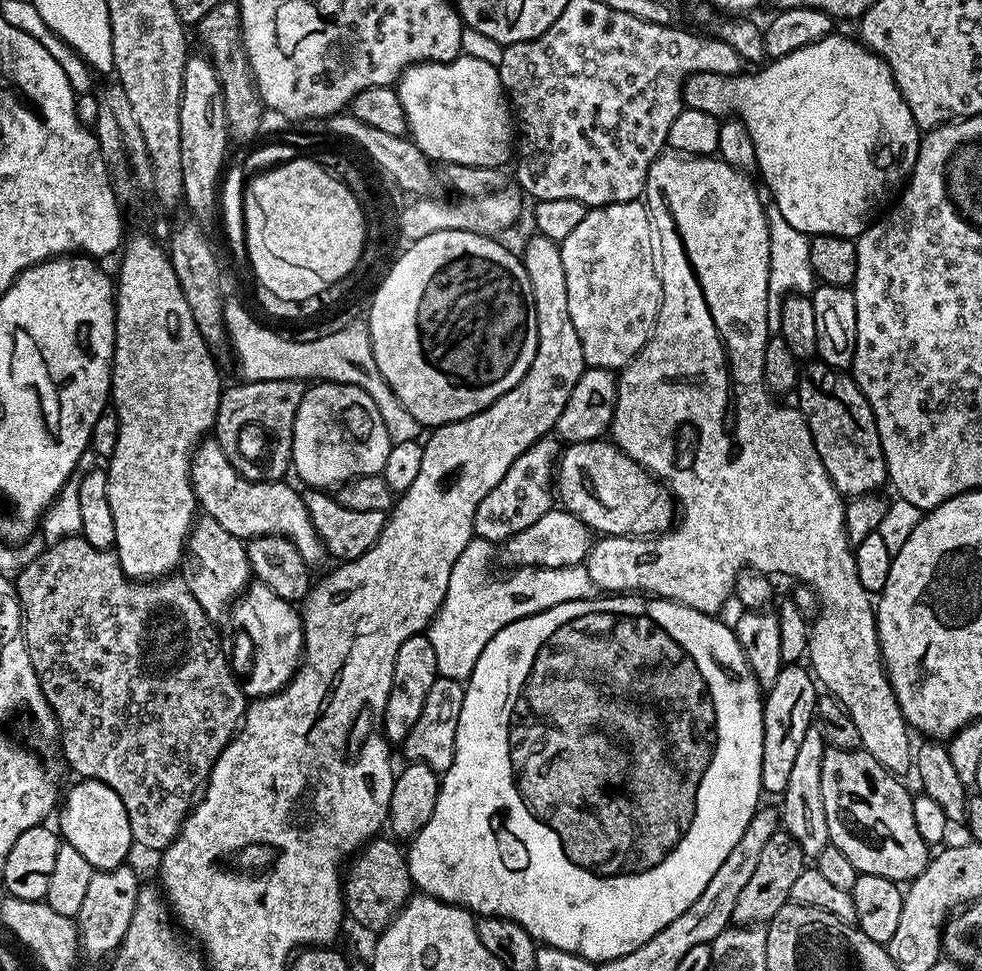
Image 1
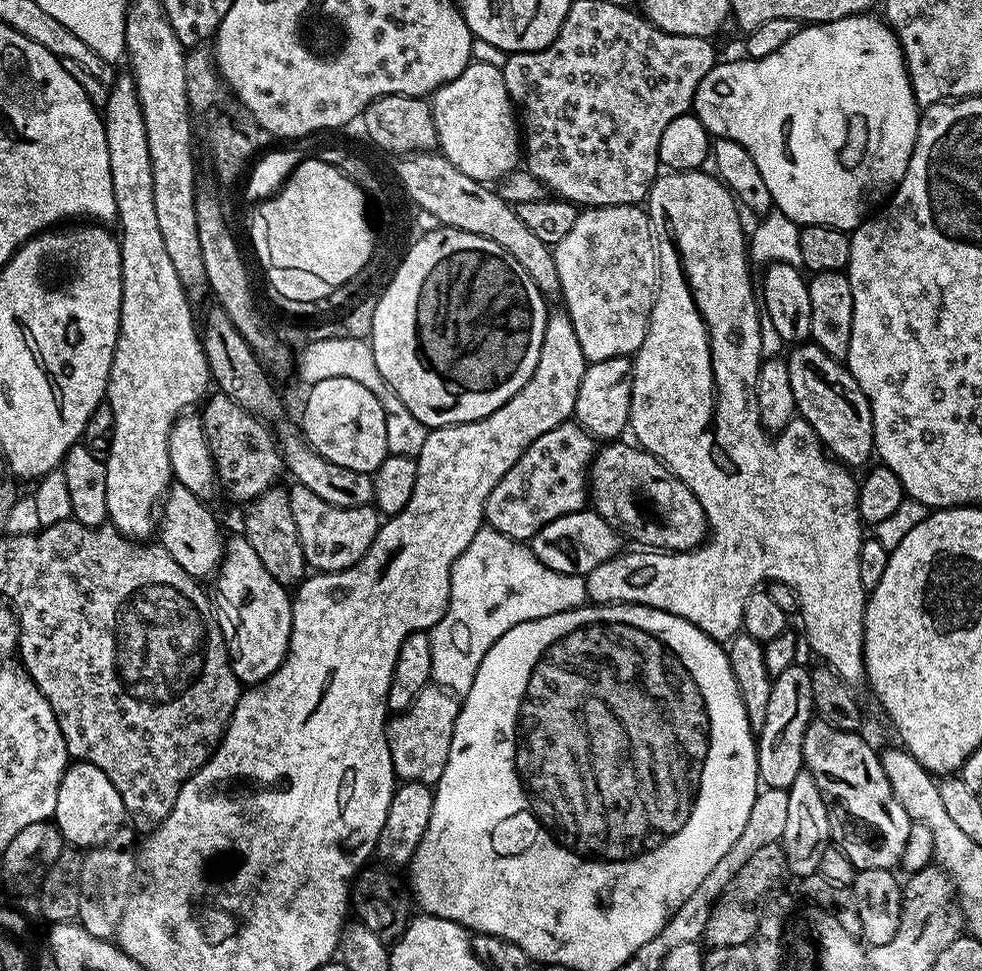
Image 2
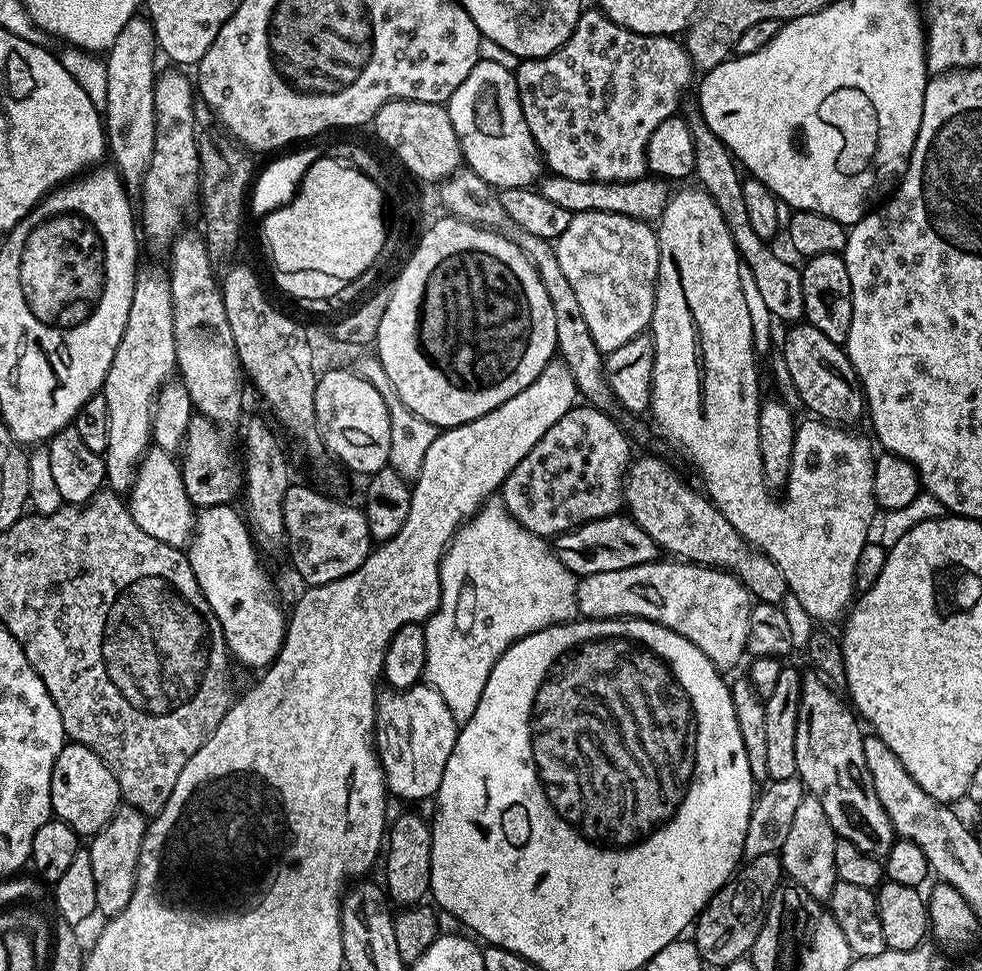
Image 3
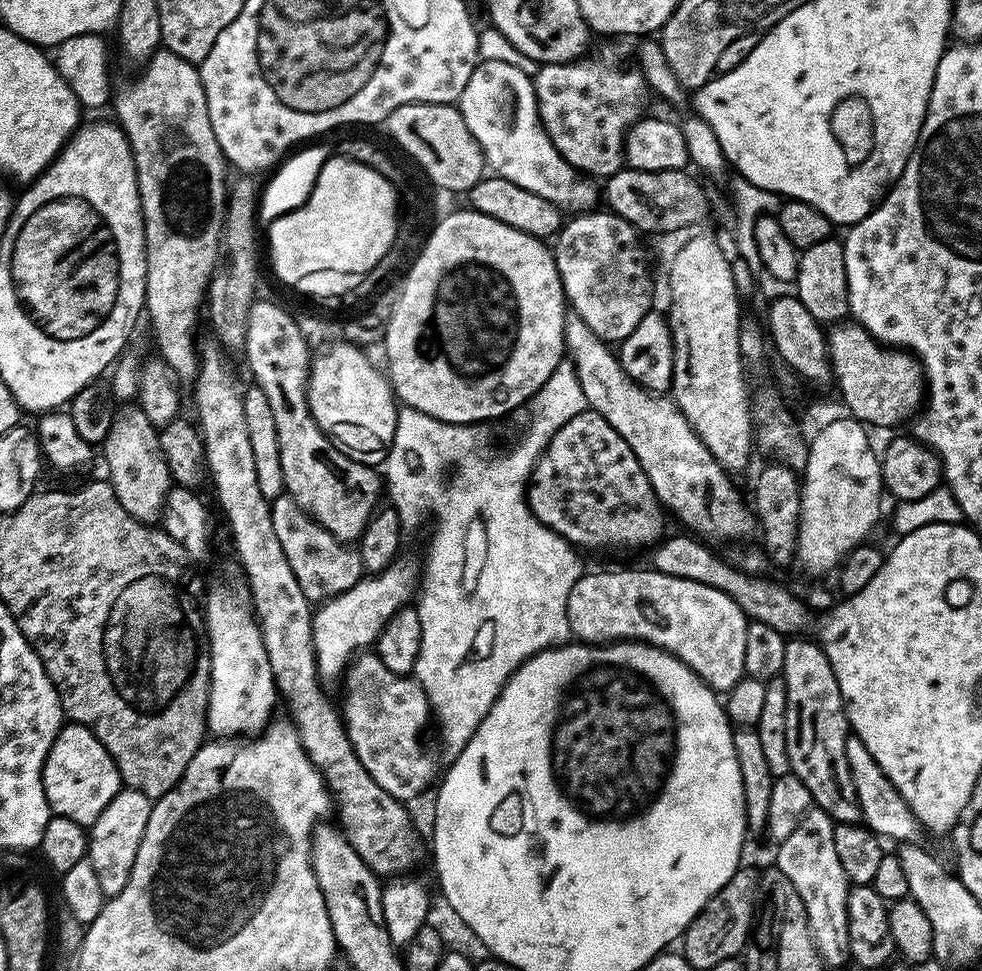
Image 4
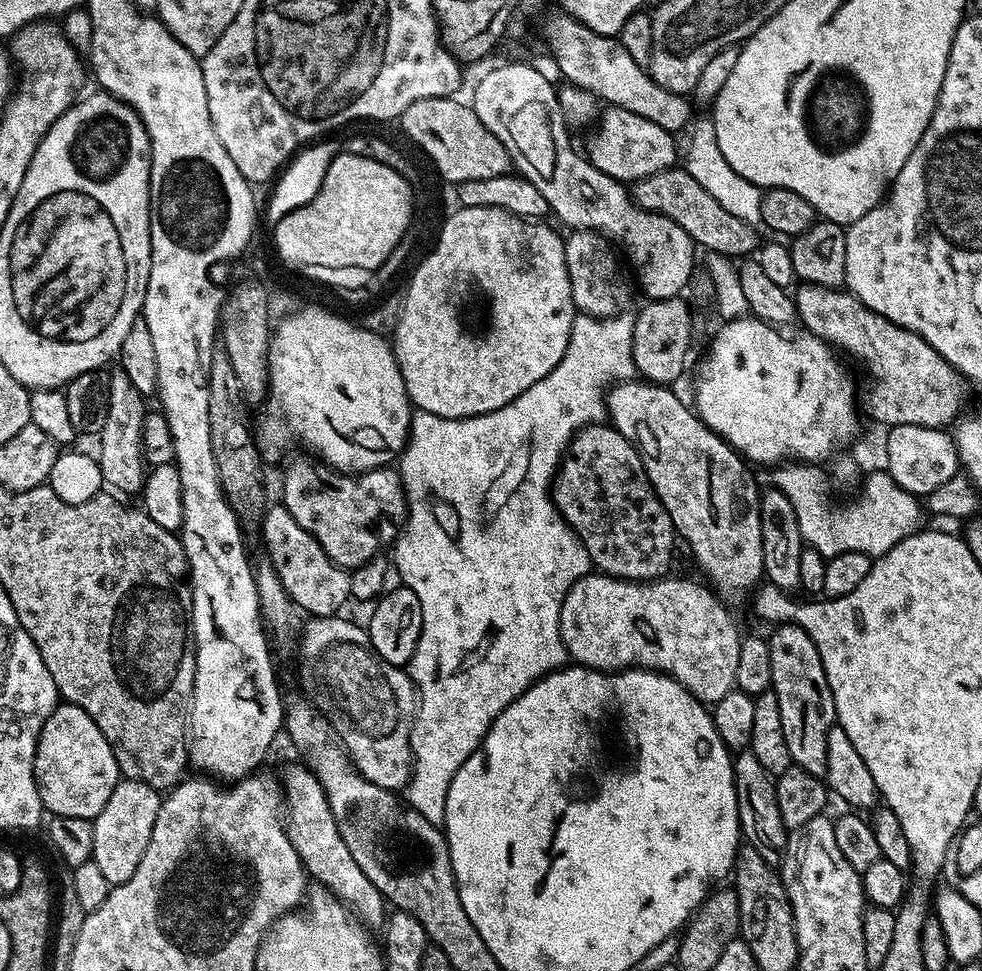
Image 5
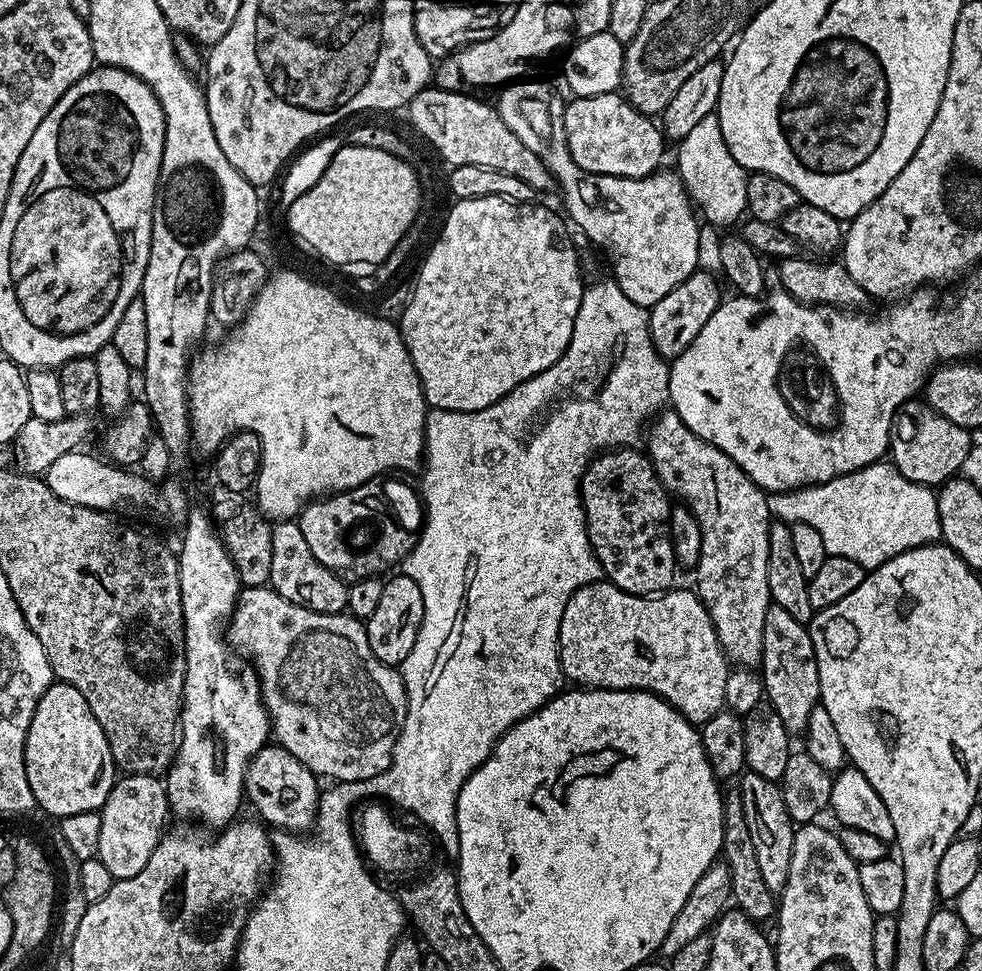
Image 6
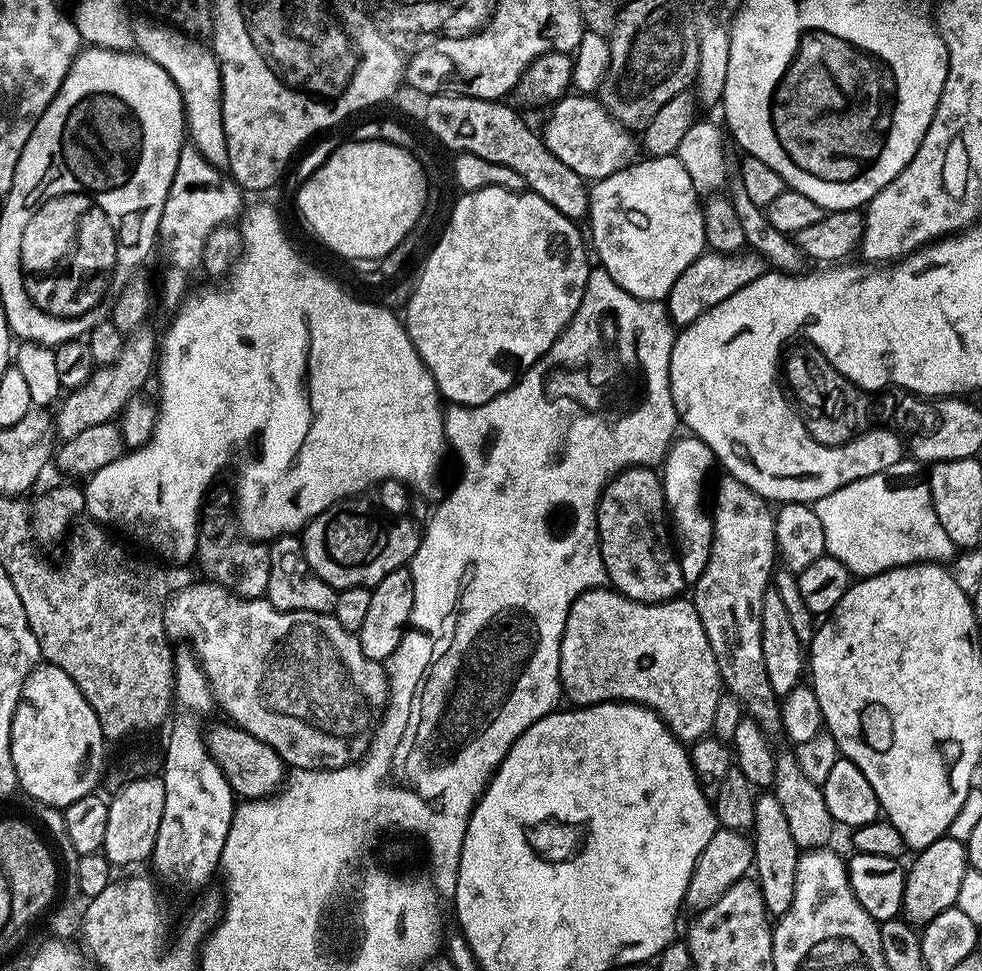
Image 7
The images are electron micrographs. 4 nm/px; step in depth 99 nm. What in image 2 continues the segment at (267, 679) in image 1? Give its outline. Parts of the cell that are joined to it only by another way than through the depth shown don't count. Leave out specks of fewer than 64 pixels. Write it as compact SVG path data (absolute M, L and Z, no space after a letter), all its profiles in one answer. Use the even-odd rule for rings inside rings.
M242 534L229 539L222 567L215 573L214 611L220 622L224 643L228 645L232 669L241 685L260 684L282 662L290 646L292 633L292 596L266 571L254 546Z

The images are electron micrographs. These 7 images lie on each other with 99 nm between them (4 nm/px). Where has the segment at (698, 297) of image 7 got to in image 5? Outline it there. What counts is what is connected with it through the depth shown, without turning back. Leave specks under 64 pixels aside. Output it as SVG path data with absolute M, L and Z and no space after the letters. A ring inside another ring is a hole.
M680 296L653 300L645 305L632 321L632 363L645 381L661 386L675 385L675 380L684 372L684 359L692 344L692 312Z

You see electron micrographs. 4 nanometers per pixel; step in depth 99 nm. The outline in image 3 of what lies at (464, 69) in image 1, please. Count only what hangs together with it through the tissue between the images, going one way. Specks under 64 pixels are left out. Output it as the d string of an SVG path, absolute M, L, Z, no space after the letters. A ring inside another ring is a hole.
M477 60L474 70L466 74L466 82L454 90L446 107L454 134L458 134L463 163L478 178L497 190L527 188L541 179L540 147L530 134L530 126L526 126L513 69L498 66L498 62Z

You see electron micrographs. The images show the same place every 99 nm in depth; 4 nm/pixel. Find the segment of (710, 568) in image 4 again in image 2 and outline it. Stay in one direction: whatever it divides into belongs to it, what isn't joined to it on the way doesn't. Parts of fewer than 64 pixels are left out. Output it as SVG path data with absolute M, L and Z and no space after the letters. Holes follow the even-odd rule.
M585 510L554 518L554 522L546 522L546 526L542 526L542 530L532 536L530 547L542 566L550 566L550 570L558 570L558 574L583 578L590 574L590 570L602 566L602 562L621 555L620 541L620 532L606 518L595 510Z

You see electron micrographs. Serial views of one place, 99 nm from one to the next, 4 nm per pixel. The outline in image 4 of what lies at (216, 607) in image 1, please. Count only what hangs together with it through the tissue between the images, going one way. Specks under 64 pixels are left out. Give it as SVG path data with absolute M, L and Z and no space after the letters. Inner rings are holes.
M124 406L112 417L110 434L106 434L102 445L104 464L108 467L106 479L112 485L122 510L142 524L155 525L161 519L168 502L168 492L174 487L172 472L162 454L160 433L142 414L139 406Z

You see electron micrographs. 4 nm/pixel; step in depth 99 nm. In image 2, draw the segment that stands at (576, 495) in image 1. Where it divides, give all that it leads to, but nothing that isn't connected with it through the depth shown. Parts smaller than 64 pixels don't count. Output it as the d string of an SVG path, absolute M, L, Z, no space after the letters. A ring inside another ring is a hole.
M615 440L605 443L593 456L588 471L588 489L593 509L606 518L621 535L634 538L641 547L648 550L668 552L690 552L699 548L707 539L708 519L702 504L693 491L678 479L656 456L639 445Z

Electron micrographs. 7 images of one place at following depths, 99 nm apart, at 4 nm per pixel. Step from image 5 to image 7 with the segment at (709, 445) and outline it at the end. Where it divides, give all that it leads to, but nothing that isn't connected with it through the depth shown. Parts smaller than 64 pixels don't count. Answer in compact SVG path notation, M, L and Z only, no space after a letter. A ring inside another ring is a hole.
M730 475L716 488L716 500L711 505L712 513L712 545L710 546L710 562L706 562L706 570L696 581L696 588L690 593L690 599L698 610L698 618L702 622L702 630L706 630L706 638L710 642L710 650L714 650L714 658L718 662L721 685L744 707L745 713L762 726L769 734L779 733L780 706L774 686L770 686L770 678L766 678L766 662L762 662L762 602L764 593L769 591L774 565L778 560L776 551L776 535L774 534L774 508L750 486L738 482Z

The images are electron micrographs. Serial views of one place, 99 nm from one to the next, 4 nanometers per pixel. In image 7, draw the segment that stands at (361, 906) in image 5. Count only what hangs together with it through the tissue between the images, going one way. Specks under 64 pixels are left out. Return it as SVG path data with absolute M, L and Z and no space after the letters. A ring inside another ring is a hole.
M231 722L216 724L207 729L206 743L208 752L218 762L226 782L230 782L233 793L240 798L267 798L283 785L286 779L286 765L274 749L266 742L258 742L254 734L237 728Z

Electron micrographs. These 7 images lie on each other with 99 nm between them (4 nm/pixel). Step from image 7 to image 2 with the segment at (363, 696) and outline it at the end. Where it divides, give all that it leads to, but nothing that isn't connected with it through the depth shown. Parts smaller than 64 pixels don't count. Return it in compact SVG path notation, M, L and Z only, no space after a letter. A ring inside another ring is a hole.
M429 686L420 691L407 710L395 713L387 721L386 738L390 746L390 758L401 781L409 780L429 786L440 781L442 770L446 770L450 738L454 734L454 722L460 713L460 706L461 701L449 689Z

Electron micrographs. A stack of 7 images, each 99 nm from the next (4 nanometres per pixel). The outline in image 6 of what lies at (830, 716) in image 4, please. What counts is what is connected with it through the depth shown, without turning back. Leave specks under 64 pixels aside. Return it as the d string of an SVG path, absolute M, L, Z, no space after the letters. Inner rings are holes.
M771 603L766 610L766 626L762 634L764 649L760 668L764 677L764 694L767 703L774 706L782 726L790 734L807 733L810 710L820 703L820 683L818 682L818 662L814 654L814 642L807 627L798 622L782 606Z

